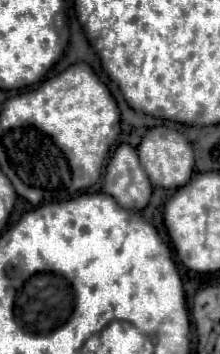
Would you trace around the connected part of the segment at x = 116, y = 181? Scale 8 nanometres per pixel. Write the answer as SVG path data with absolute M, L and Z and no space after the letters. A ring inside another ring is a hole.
M120 144L106 168L102 192L110 194L126 210L144 210L152 196L152 184L132 146Z

